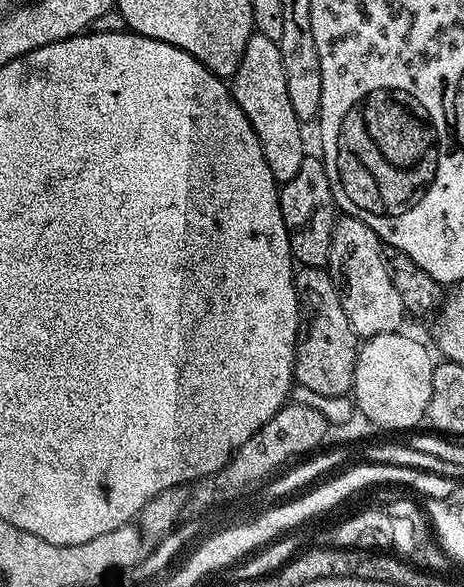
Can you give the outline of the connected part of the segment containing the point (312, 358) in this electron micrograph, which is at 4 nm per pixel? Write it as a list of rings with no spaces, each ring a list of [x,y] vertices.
[[[300,266],[295,273],[295,292],[305,324],[295,348],[295,383],[313,389],[313,393],[321,393],[321,397],[347,395],[355,386],[355,362],[361,339],[353,325],[349,325],[345,309],[341,309],[341,297],[330,270]]]

